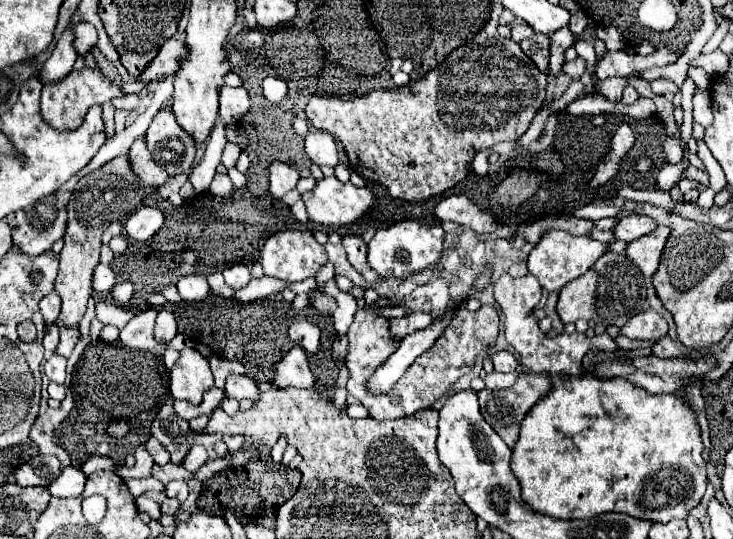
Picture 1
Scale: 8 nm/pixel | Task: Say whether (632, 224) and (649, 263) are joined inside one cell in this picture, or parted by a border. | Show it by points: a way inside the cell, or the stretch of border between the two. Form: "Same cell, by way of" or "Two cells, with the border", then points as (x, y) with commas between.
Two cells, with the border (627, 243), (635, 241), (635, 239), (640, 239), (643, 235), (648, 235), (649, 233), (651, 233), (651, 231), (654, 231), (658, 226)

